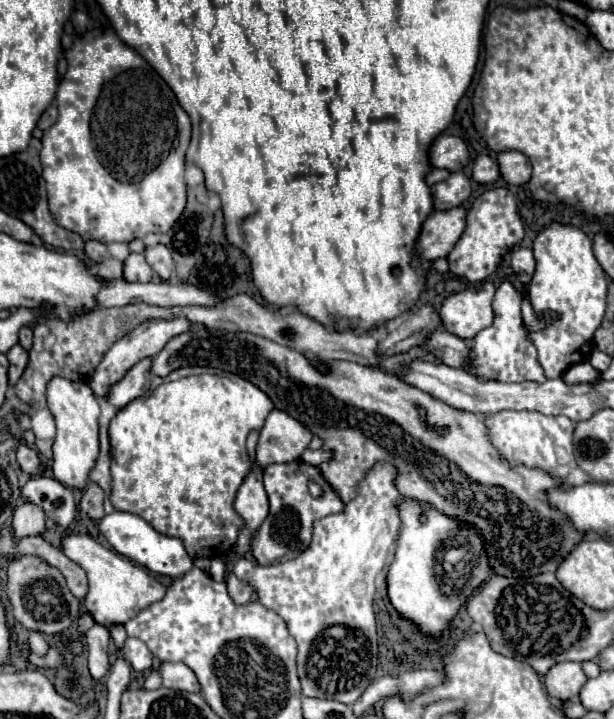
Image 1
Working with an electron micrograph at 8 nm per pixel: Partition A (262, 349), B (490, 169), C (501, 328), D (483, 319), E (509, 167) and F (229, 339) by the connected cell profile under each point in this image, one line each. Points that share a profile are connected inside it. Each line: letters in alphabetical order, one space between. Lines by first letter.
A F
B
C
D
E

